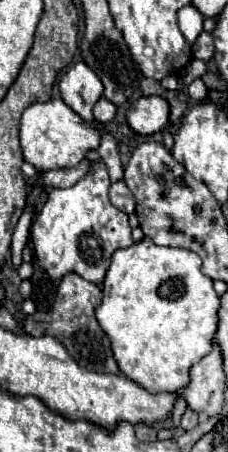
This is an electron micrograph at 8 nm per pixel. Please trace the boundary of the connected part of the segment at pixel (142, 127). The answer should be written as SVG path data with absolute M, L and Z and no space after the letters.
M143 96L127 110L127 124L133 132L149 136L161 132L169 122L169 104L159 96Z

